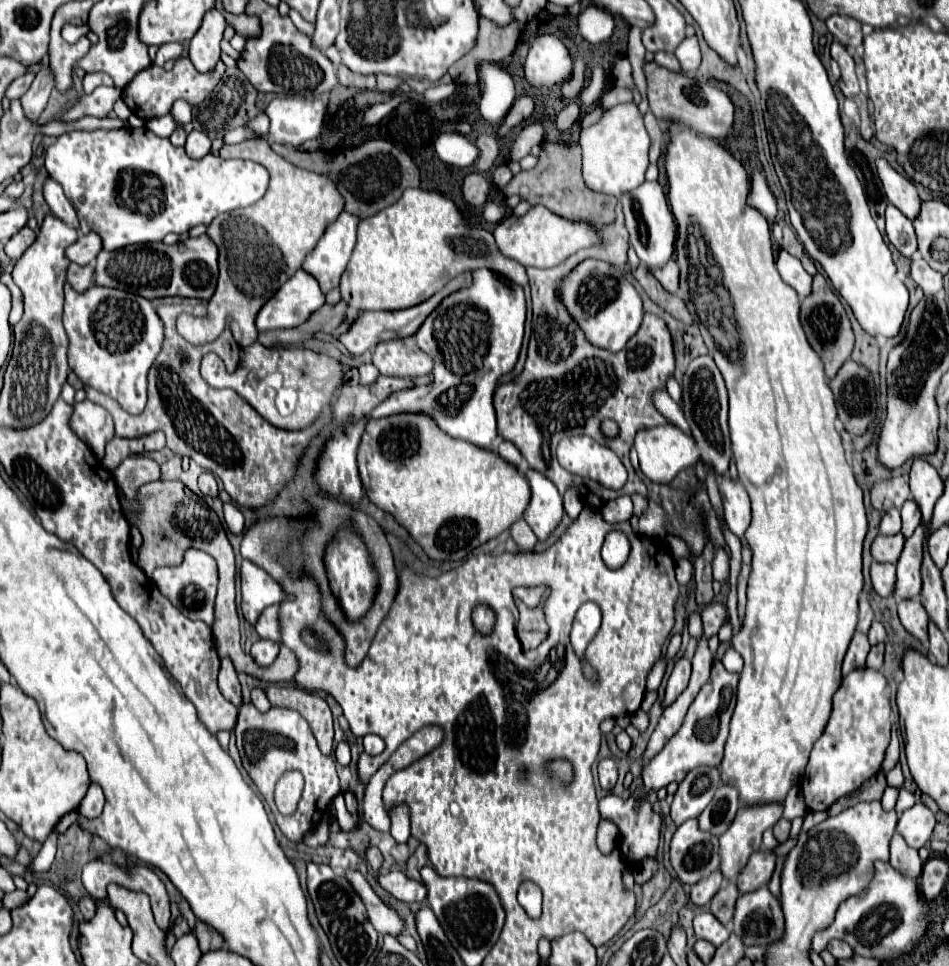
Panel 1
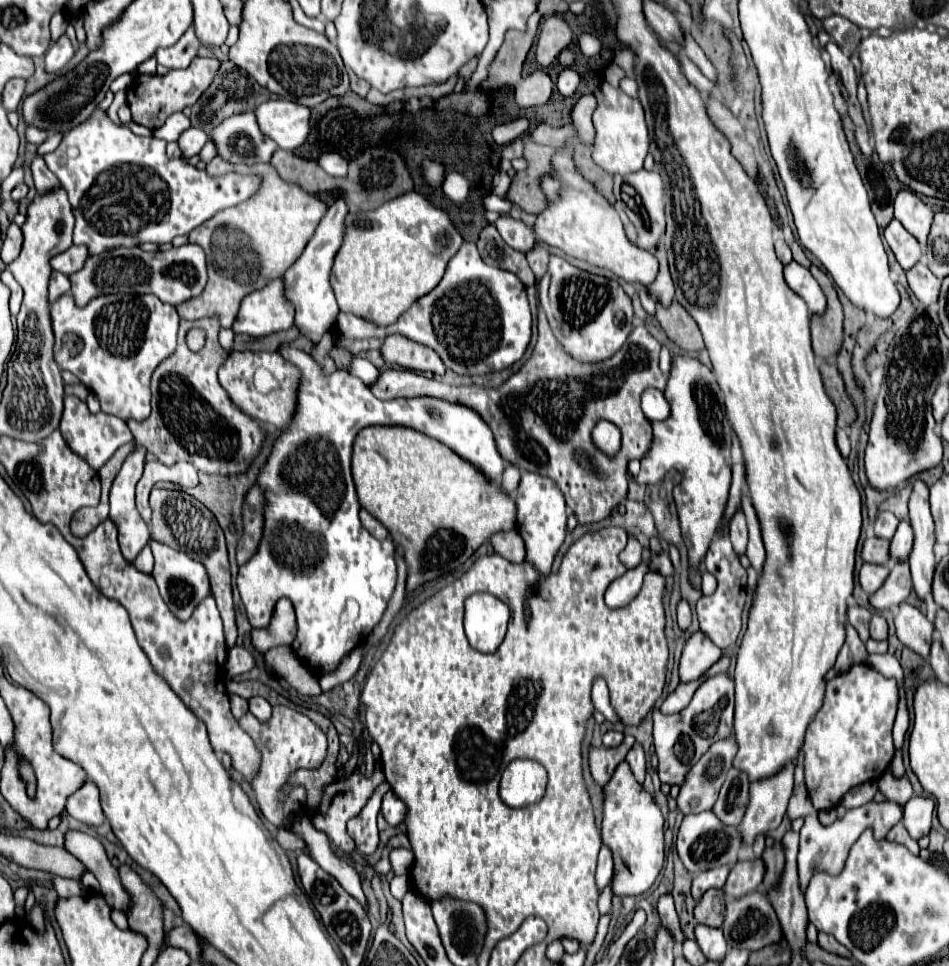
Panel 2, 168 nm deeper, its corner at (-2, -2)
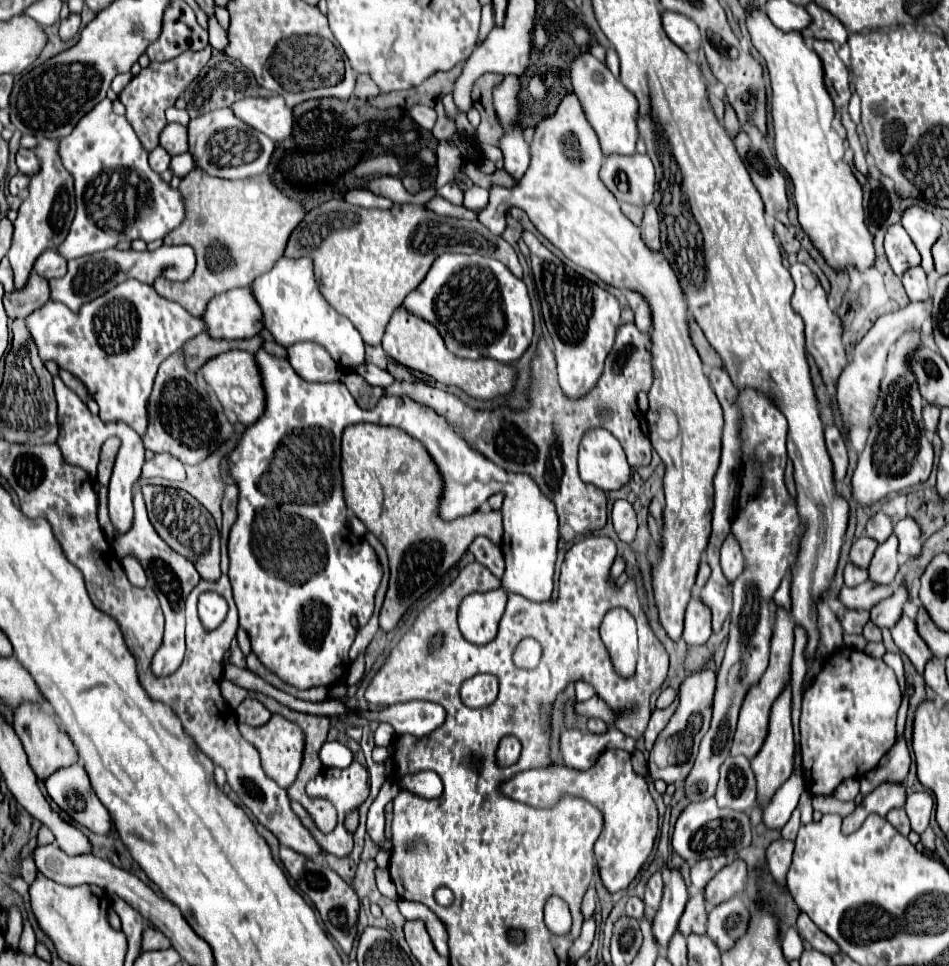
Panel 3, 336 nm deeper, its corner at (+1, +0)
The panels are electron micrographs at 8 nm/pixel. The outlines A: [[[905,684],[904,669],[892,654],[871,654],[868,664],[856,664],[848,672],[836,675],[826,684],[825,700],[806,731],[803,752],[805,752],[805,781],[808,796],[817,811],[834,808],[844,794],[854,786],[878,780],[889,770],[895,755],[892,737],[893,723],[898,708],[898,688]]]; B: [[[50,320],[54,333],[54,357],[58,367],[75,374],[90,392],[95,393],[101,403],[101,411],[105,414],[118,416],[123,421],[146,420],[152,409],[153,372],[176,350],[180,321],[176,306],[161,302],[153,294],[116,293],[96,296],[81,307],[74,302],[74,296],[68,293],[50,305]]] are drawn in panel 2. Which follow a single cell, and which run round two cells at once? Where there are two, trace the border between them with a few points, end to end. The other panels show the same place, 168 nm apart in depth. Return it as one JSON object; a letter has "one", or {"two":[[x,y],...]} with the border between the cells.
{"A":{"two":[[867,664],[886,677],[891,677],[898,687]]},"B":"one"}

